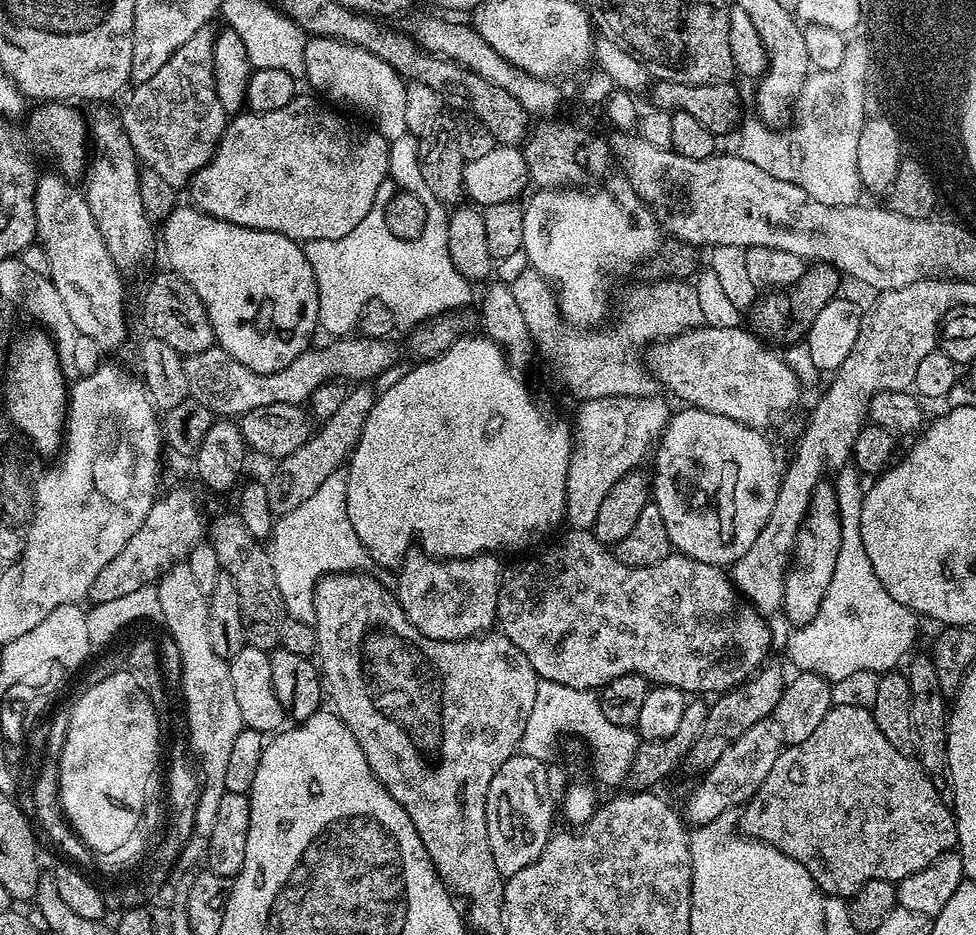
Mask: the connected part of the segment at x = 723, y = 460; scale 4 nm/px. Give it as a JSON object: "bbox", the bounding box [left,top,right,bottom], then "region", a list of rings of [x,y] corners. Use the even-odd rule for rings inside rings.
{"bbox":[650,406,782,566],"region":[[[684,406],[681,409],[677,416],[675,413],[669,419],[664,431],[658,437],[658,443],[655,445],[656,473],[651,473],[650,476],[650,496],[658,506],[662,518],[666,521],[666,534],[670,534],[670,542],[679,555],[689,556],[706,564],[731,566],[735,564],[738,558],[742,558],[742,554],[746,554],[746,550],[750,550],[750,546],[754,546],[754,538],[758,538],[758,534],[762,534],[762,526],[766,526],[766,522],[770,518],[770,510],[774,510],[774,502],[778,498],[782,464],[776,461],[776,452],[768,445],[768,440],[764,437],[767,435],[763,431],[747,428],[745,424],[734,422],[734,418],[726,418],[722,414],[710,414],[701,408]]]}

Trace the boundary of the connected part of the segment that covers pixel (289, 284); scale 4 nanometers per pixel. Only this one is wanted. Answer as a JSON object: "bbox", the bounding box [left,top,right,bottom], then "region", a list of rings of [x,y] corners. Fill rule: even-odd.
{"bbox":[162,206,318,374],"region":[[[178,206],[170,214],[170,218],[163,220],[162,228],[164,228],[164,236],[162,232],[162,248],[164,244],[164,252],[168,255],[167,267],[181,276],[195,290],[198,298],[202,298],[202,302],[206,306],[206,314],[214,326],[216,344],[226,354],[230,354],[230,358],[242,362],[242,366],[246,366],[258,374],[270,374],[271,372],[282,370],[286,366],[290,366],[290,362],[294,362],[294,358],[301,356],[309,345],[313,343],[312,331],[317,331],[318,328],[318,286],[314,278],[314,270],[310,270],[310,262],[306,262],[306,254],[303,247],[297,241],[286,238],[280,232],[267,232],[266,230],[258,230],[257,228],[238,226],[234,222],[226,222],[213,216],[207,216],[207,214],[201,212],[195,206],[187,207]]]}

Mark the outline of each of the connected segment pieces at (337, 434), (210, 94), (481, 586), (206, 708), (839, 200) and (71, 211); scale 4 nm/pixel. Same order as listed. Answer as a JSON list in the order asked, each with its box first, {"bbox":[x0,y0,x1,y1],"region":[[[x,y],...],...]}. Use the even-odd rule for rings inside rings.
[{"bbox":[266,382,377,517],"region":[[[364,382],[357,383],[348,391],[342,406],[330,414],[330,418],[323,421],[311,433],[302,446],[298,446],[289,456],[282,457],[275,465],[276,473],[266,480],[268,486],[268,505],[277,517],[290,514],[290,510],[302,506],[306,498],[314,498],[318,486],[330,478],[330,474],[343,469],[347,465],[352,451],[356,449],[358,438],[362,434],[362,426],[366,426],[366,418],[374,406],[377,398],[375,391],[371,392],[369,385]],[[356,388],[356,389],[355,389]]]},{"bbox":[122,27,230,190],"region":[[[211,27],[198,30],[186,46],[178,46],[174,54],[150,78],[150,82],[142,82],[131,89],[132,97],[122,111],[124,129],[130,138],[130,146],[134,146],[137,161],[143,167],[155,170],[165,182],[170,182],[177,190],[189,187],[192,176],[210,162],[216,152],[224,127],[228,125],[230,116],[222,110],[222,102],[218,102],[218,90],[214,86],[214,42],[216,41]]]},{"bbox":[394,550,502,640],"region":[[[423,550],[409,551],[399,565],[400,581],[394,584],[406,618],[431,640],[465,640],[481,635],[496,624],[502,564],[492,554],[442,560]]]},{"bbox":[155,562,245,838],"region":[[[177,562],[167,569],[155,585],[155,590],[158,602],[162,605],[159,619],[164,620],[168,627],[167,635],[178,644],[181,651],[180,684],[184,688],[184,708],[188,711],[186,739],[191,755],[196,755],[196,760],[200,763],[198,772],[202,777],[200,797],[194,814],[195,835],[207,838],[210,830],[214,830],[218,805],[222,802],[222,794],[226,792],[226,766],[230,759],[230,749],[234,746],[234,738],[238,738],[245,726],[242,714],[238,711],[238,702],[234,699],[229,661],[218,658],[218,653],[210,642],[208,598],[197,582],[194,582],[194,574],[190,574],[187,562]]]},{"bbox":[738,55,869,206],"region":[[[844,55],[842,66],[825,72],[813,71],[796,99],[794,123],[783,130],[777,130],[768,127],[758,118],[745,119],[738,128],[739,155],[754,162],[754,166],[759,166],[761,170],[766,170],[766,174],[798,186],[809,200],[817,200],[826,206],[847,206],[857,203],[862,196],[858,174],[858,134],[862,134],[866,113],[869,111],[866,104],[866,68],[860,58]]]},{"bbox":[36,174,128,350],"region":[[[59,174],[41,175],[36,181],[36,240],[44,248],[49,258],[49,272],[66,311],[74,326],[78,326],[81,336],[94,338],[102,350],[120,348],[128,336],[128,312],[124,309],[124,280],[121,270],[114,266],[114,258],[110,258],[110,250],[106,250],[106,242],[102,242],[102,233],[98,230],[98,222],[94,222],[94,214],[90,214],[85,193],[71,188],[69,181]]]}]

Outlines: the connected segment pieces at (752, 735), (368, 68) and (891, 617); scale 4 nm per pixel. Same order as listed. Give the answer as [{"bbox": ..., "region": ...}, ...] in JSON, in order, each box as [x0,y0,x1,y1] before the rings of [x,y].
[{"bbox":[686,719,785,826],"region":[[[771,719],[758,722],[758,726],[750,726],[734,746],[728,747],[723,752],[722,758],[714,762],[709,772],[703,773],[696,784],[696,789],[688,796],[688,812],[686,820],[689,825],[699,826],[714,822],[714,818],[731,813],[732,808],[744,804],[753,795],[759,793],[760,788],[766,782],[770,770],[774,770],[774,762],[778,762],[780,753],[785,747],[782,729]]]},{"bbox":[303,36,408,141],"region":[[[314,36],[304,41],[304,74],[303,79],[308,80],[312,88],[317,88],[321,92],[321,97],[329,96],[332,100],[337,100],[340,104],[345,104],[348,108],[353,108],[356,112],[361,112],[364,116],[369,116],[371,127],[382,133],[388,141],[394,141],[408,132],[406,126],[406,90],[408,84],[404,77],[398,75],[394,66],[390,62],[382,62],[370,50],[362,50],[353,44],[347,44],[345,40],[335,40],[329,36]]]},{"bbox":[788,526,916,682],"region":[[[848,526],[844,529],[838,563],[834,565],[834,578],[830,578],[826,598],[822,598],[816,617],[793,631],[796,633],[788,640],[788,656],[799,671],[813,672],[830,682],[846,678],[855,671],[883,674],[893,671],[899,665],[896,663],[913,651],[916,623],[916,613],[902,606],[902,602],[894,602],[882,582],[878,582],[878,574],[874,574],[874,566],[870,566],[870,558],[866,558],[859,527]]]}]

